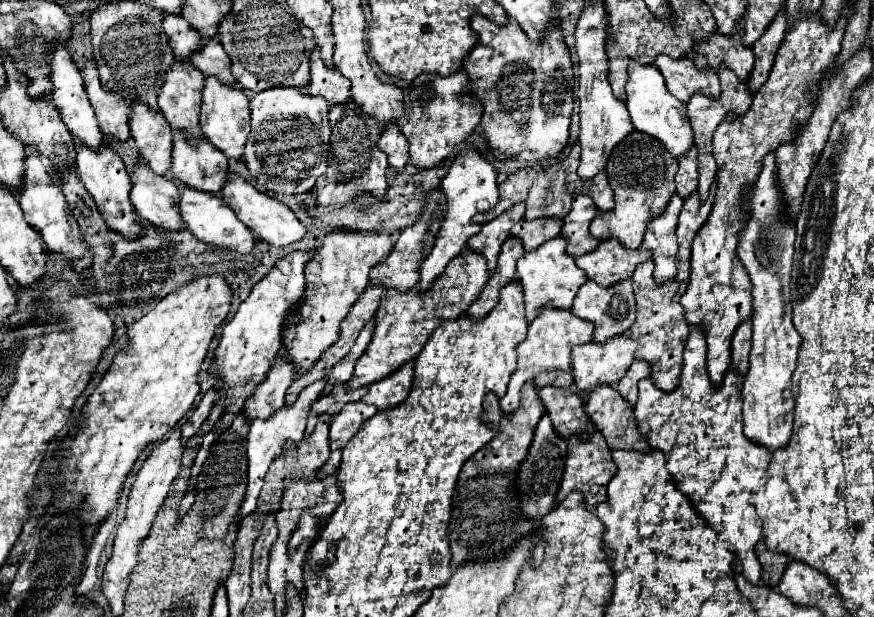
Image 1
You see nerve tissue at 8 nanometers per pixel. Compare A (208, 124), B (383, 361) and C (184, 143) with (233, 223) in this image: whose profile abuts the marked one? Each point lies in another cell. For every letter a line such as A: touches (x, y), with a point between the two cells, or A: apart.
A: apart
B: apart
C: touches (195, 188)

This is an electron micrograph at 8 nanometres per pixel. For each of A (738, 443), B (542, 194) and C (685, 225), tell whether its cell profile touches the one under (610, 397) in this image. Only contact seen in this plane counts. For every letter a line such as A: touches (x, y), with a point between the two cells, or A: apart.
A: touches (639, 429)
B: apart
C: apart

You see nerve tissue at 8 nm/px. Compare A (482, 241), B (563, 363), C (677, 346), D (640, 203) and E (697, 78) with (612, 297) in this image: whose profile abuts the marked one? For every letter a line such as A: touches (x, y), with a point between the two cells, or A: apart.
A: apart
B: touches (584, 319)
C: touches (635, 303)
D: apart
E: apart

